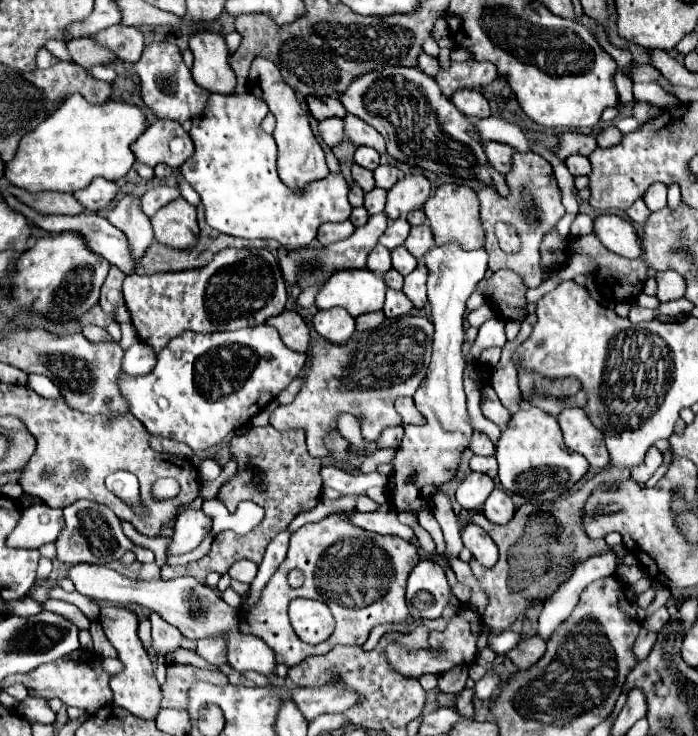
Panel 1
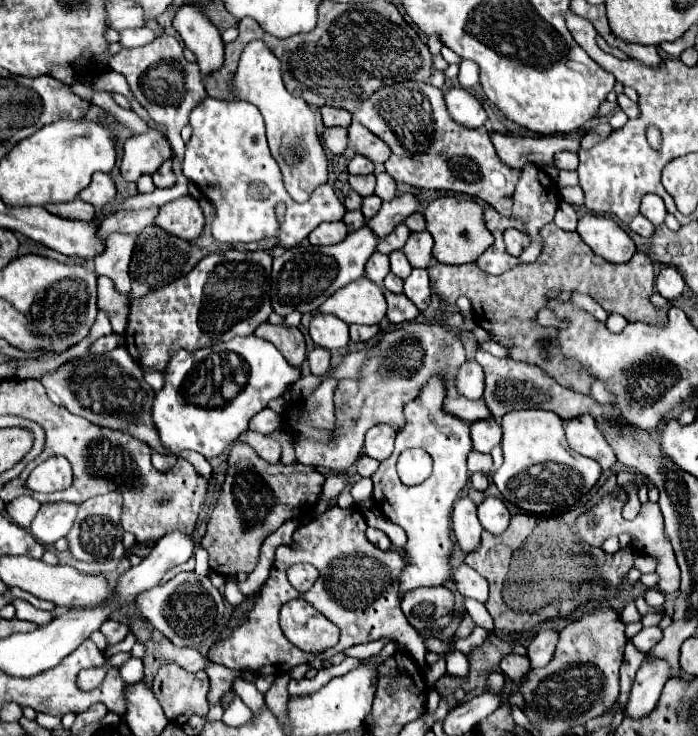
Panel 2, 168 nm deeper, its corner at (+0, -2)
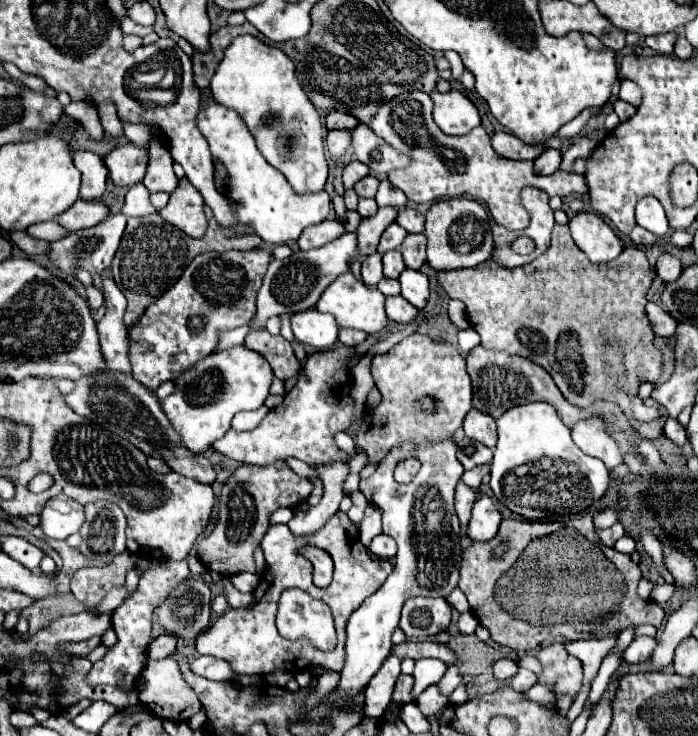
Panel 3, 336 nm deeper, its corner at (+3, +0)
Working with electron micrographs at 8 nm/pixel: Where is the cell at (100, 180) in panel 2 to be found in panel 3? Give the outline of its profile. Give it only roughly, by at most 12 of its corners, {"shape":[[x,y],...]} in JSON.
{"shape":[[78,150],[74,164],[82,172],[80,198],[100,200],[106,170],[94,152]]}

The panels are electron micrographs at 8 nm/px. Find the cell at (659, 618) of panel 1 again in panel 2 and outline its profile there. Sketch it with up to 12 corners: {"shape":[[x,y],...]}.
{"shape":[[659,626],[643,628],[631,642],[643,654],[661,640]]}

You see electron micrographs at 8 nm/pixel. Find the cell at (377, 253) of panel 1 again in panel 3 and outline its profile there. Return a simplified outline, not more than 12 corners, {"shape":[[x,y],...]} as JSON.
{"shape":[[382,256],[362,260],[362,280],[376,286],[382,278]]}

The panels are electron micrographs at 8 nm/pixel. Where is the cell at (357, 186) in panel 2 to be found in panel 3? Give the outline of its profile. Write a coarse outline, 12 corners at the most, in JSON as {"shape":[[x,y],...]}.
{"shape":[[368,174],[354,184],[360,198],[374,198],[378,178]]}

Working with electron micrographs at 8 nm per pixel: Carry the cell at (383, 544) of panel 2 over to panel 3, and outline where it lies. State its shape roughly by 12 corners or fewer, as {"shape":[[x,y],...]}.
{"shape":[[386,534],[370,542],[370,552],[378,558],[392,558],[396,542]]}

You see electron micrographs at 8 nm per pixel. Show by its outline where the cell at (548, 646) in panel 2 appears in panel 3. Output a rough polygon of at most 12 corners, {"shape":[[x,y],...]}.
{"shape":[[520,668],[506,684],[516,692],[526,692],[536,684],[536,674]]}

